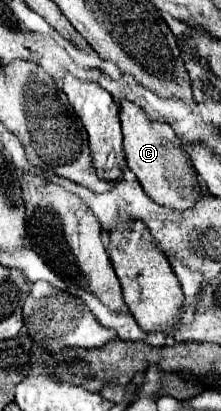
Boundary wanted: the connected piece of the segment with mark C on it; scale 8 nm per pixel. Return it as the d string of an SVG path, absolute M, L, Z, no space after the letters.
M123 99L119 107L121 107L125 159L129 169L137 175L139 183L147 191L147 195L155 203L171 209L179 209L179 211L191 209L197 197L203 195L203 187L197 177L197 171L191 165L189 155L181 149L181 139L175 135L169 123L149 119L139 105Z

